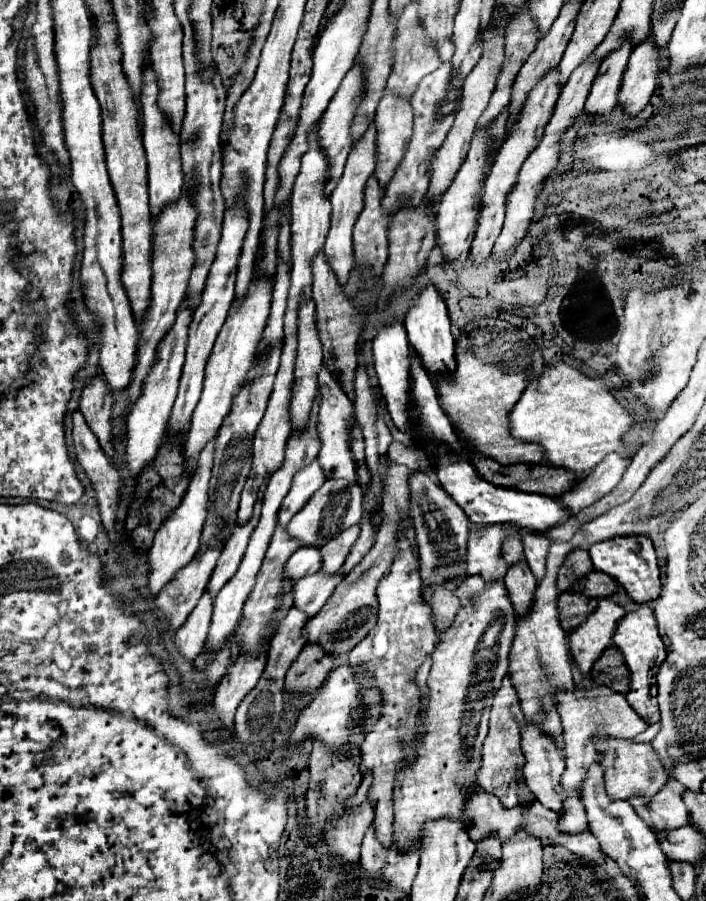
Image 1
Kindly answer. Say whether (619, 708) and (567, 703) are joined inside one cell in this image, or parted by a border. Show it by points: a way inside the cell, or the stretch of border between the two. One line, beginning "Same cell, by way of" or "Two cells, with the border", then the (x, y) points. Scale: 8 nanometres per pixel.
Same cell, by way of (593, 703)

